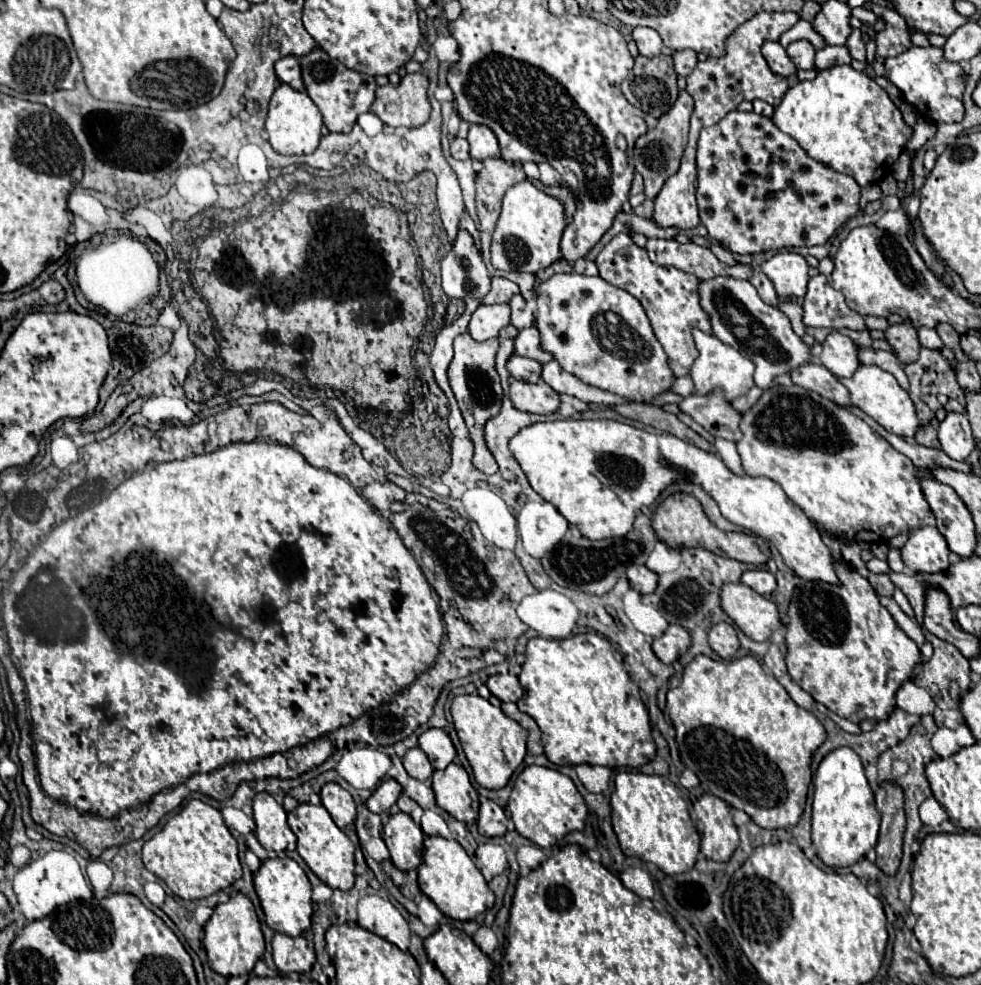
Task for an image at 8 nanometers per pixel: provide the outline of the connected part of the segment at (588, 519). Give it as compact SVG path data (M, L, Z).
M559 419L521 429L511 439L509 449L531 487L545 501L553 503L587 539L595 541L625 535L631 531L637 511L643 505L651 505L675 479L685 479L701 485L715 499L725 519L773 543L785 565L801 579L839 585L835 563L841 563L841 559L831 553L807 515L777 483L765 477L737 477L721 457L701 451L675 435L653 435L645 429L607 419Z

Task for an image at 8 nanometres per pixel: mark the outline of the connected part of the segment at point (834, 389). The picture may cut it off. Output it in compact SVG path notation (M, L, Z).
M809 363L809 365L797 367L797 371L791 371L791 379L795 385L815 391L821 397L837 405L843 405L843 407L851 405L849 389L841 385L839 379L829 369L825 369L821 363Z

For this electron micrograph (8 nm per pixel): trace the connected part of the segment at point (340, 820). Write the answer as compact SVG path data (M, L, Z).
M325 783L321 789L321 803L333 817L339 829L345 829L355 821L355 801L349 791L345 791L337 783Z

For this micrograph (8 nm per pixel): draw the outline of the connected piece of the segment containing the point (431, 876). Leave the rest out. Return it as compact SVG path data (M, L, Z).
M425 837L423 845L423 861L417 867L419 889L441 909L443 915L457 921L471 921L493 905L493 893L487 887L487 881L455 839Z

